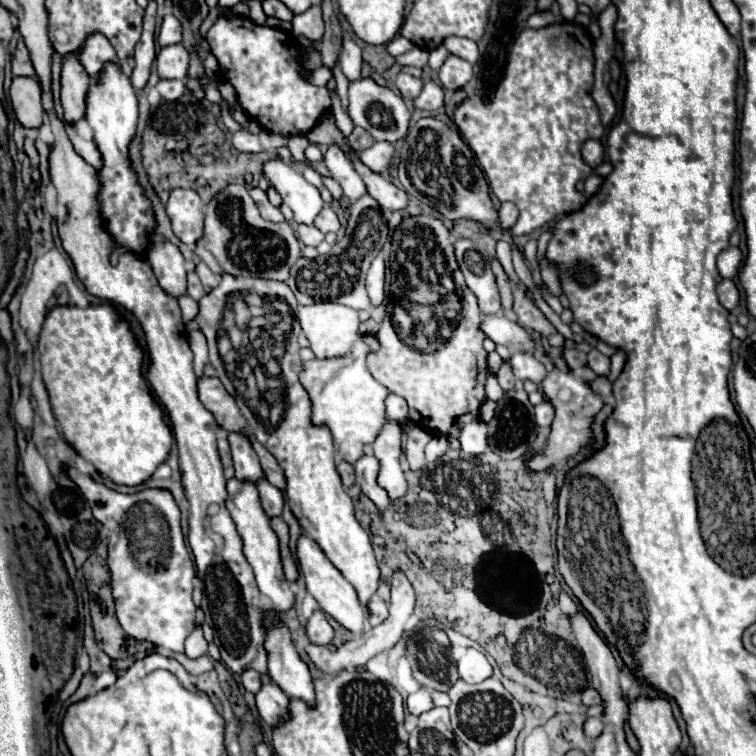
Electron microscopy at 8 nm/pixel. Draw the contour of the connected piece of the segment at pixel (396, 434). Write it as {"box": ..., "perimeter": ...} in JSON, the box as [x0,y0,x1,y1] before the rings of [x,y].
{"box":[373,420,407,500],"perimeter":[[[389,420],[381,430],[381,436],[373,442],[375,458],[379,460],[377,484],[389,494],[389,500],[401,500],[407,494],[407,480],[399,466],[401,456],[401,434],[403,428],[399,422]]]}

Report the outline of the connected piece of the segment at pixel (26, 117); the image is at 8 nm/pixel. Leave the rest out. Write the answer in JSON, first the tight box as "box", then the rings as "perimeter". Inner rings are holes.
{"box":[9,78,43,128],"perimeter":[[[13,78],[9,94],[21,126],[39,128],[43,124],[43,108],[41,108],[41,88],[37,88],[37,80]]]}

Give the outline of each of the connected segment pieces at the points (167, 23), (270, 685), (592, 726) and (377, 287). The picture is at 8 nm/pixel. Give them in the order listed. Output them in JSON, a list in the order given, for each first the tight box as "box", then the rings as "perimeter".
[{"box":[157,14,181,46],"perimeter":[[[167,14],[163,18],[163,24],[161,24],[161,30],[159,30],[157,42],[161,46],[169,46],[169,44],[181,42],[181,22],[173,14]]]},{"box":[255,674,289,726],"perimeter":[[[261,674],[261,690],[255,694],[255,698],[257,710],[267,724],[277,726],[281,718],[289,720],[289,698],[269,674]]]},{"box":[583,717,604,738],"perimeter":[[[600,717],[588,718],[583,726],[586,738],[597,738],[603,731],[604,725]]]},{"box":[367,258,385,306],"perimeter":[[[375,258],[367,272],[367,292],[373,306],[379,306],[385,298],[385,260]]]}]

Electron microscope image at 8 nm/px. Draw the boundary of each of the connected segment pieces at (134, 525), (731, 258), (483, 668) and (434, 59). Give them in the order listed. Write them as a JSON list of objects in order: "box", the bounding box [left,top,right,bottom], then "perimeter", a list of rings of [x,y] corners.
[{"box":[65,466,195,652],"perimeter":[[[65,466],[65,474],[87,498],[93,516],[109,528],[107,562],[111,570],[117,618],[123,630],[135,640],[149,640],[155,646],[183,652],[183,642],[195,628],[195,566],[185,546],[179,506],[173,496],[153,488],[135,494],[119,494],[77,472],[73,466]]]},{"box":[717,246,741,278],"perimeter":[[[731,246],[717,256],[717,268],[723,278],[735,278],[739,266],[741,266],[741,250],[739,248]]]},{"box":[457,648,493,684],"perimeter":[[[469,648],[469,652],[457,662],[457,666],[459,666],[459,676],[473,684],[487,680],[493,674],[493,668],[485,658],[485,654],[475,648]]]},{"box":[428,47,449,70],"perimeter":[[[437,47],[435,48],[435,50],[431,50],[429,54],[430,55],[429,55],[428,65],[432,69],[438,70],[442,62],[444,62],[445,59],[447,58],[449,52],[445,47]]]}]

